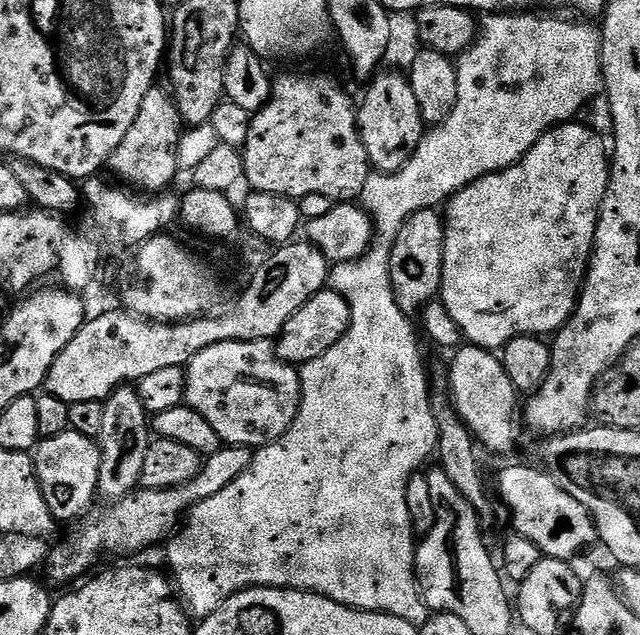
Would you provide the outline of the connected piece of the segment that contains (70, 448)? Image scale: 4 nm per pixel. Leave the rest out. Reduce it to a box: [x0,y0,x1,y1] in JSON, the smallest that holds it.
[33,430,103,521]

